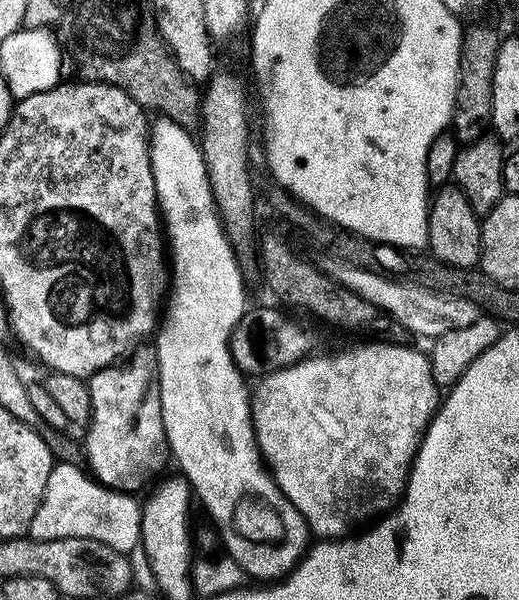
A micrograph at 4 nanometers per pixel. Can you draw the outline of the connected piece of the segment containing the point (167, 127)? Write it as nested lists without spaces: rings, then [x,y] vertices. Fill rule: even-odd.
[[[164,116],[156,117],[149,131],[149,155],[158,211],[167,237],[167,254],[171,259],[167,305],[155,334],[163,424],[172,461],[181,465],[180,473],[192,487],[196,501],[205,505],[210,520],[217,525],[221,542],[225,545],[224,553],[237,561],[250,579],[262,578],[262,583],[269,584],[284,578],[305,557],[311,545],[311,531],[295,504],[291,504],[291,500],[287,500],[285,493],[277,486],[261,457],[261,451],[257,449],[257,438],[253,434],[251,390],[245,387],[246,379],[232,362],[229,351],[232,330],[247,311],[246,279],[241,273],[239,255],[221,226],[201,147],[190,134],[186,127]]]

